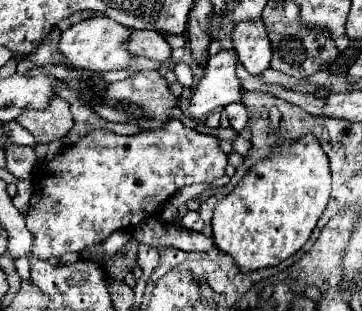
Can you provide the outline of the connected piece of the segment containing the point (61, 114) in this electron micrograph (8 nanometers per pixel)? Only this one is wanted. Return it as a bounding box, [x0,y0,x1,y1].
[16,96,74,144]

